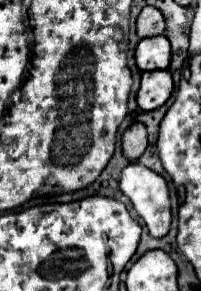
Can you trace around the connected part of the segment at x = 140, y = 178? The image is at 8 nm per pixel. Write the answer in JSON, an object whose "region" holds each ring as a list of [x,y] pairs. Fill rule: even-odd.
{"region":[[[129,164],[121,174],[121,192],[133,202],[137,214],[145,220],[149,234],[161,238],[171,228],[169,188],[161,174],[141,164]]]}

